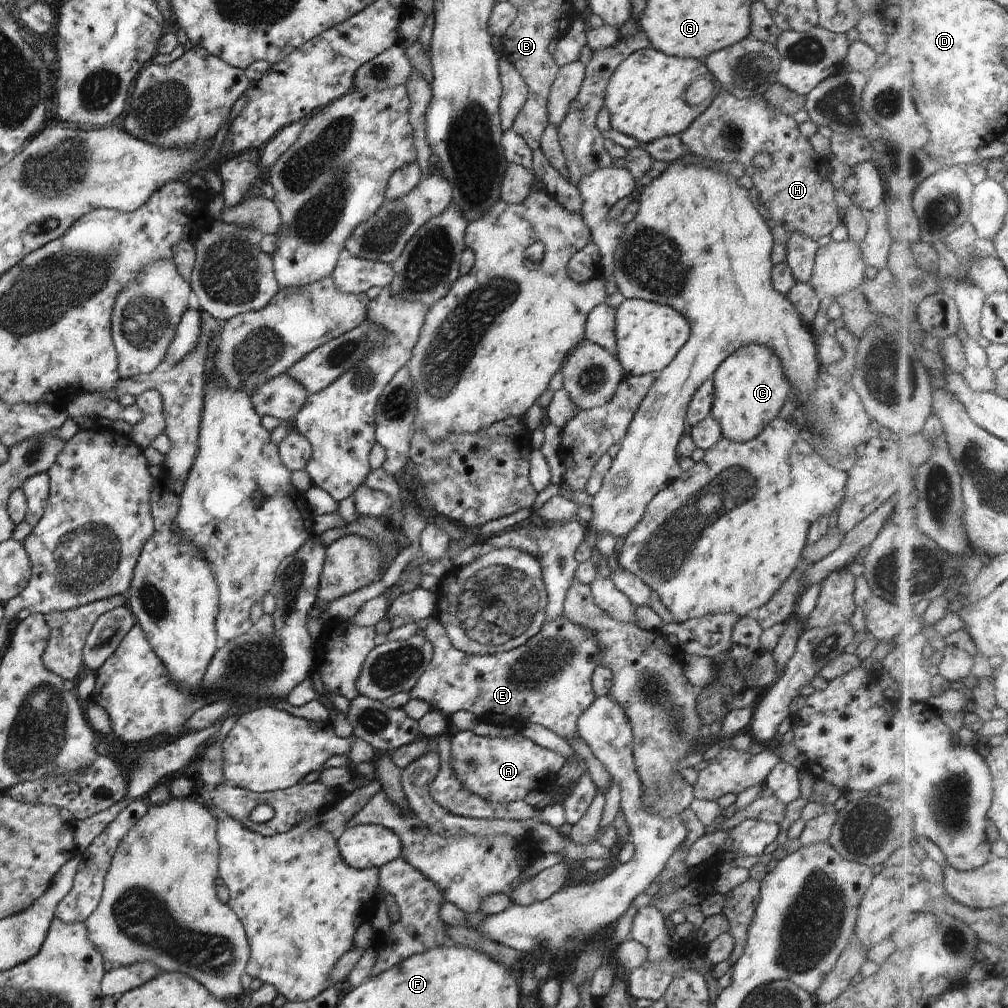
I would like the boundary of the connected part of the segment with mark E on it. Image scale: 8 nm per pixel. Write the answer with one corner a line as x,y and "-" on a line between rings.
565,615
554,618
552,622
546,620
538,635
532,636
523,646
492,655
468,655
454,649
446,635
444,626
438,618
431,617
424,629
424,634
433,647
433,658
430,665
412,690
410,696
414,699
428,702
432,709
450,717
459,711
469,711
482,723
495,725
520,726
536,724
548,728
564,740
578,740
576,722
586,712
588,706
596,700
592,686
592,675
602,664
602,654
596,644
594,632
584,630
582,626
570,622

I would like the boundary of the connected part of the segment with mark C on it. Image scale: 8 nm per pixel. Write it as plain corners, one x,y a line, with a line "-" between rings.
744,344
732,352
712,377
714,399
710,417
718,422
722,437
734,442
756,438
766,424
778,417
790,393
790,382
782,370
780,358
772,348
760,344

